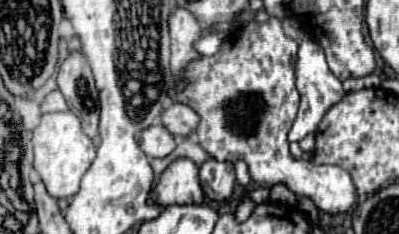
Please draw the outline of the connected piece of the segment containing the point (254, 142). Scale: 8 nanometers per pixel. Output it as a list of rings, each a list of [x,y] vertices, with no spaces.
[[[270,17],[264,23],[252,21],[232,31],[222,41],[222,47],[216,55],[198,57],[190,61],[182,75],[182,79],[186,81],[186,87],[178,91],[176,85],[172,85],[168,89],[168,95],[172,101],[186,103],[198,113],[200,123],[196,127],[196,135],[198,135],[200,147],[208,155],[212,155],[218,161],[230,161],[230,163],[244,159],[248,163],[252,181],[258,183],[260,187],[274,187],[282,183],[298,197],[310,197],[320,211],[344,213],[356,201],[356,189],[352,187],[352,177],[348,175],[348,171],[344,171],[338,165],[314,165],[312,161],[294,159],[288,149],[288,131],[294,123],[294,117],[298,113],[298,103],[300,103],[300,95],[294,83],[296,53],[298,53],[298,43],[284,35],[280,19]]]

